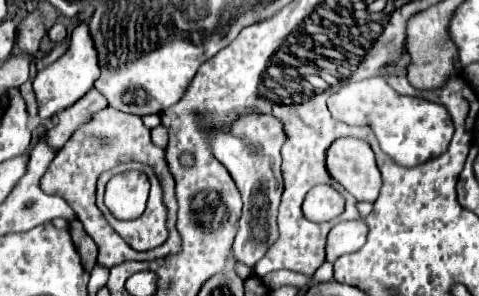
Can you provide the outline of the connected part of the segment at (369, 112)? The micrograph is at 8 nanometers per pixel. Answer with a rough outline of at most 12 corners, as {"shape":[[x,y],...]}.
{"shape":[[382,76],[344,84],[332,116],[370,124],[402,166],[442,154],[454,124],[442,104],[402,96]]}

